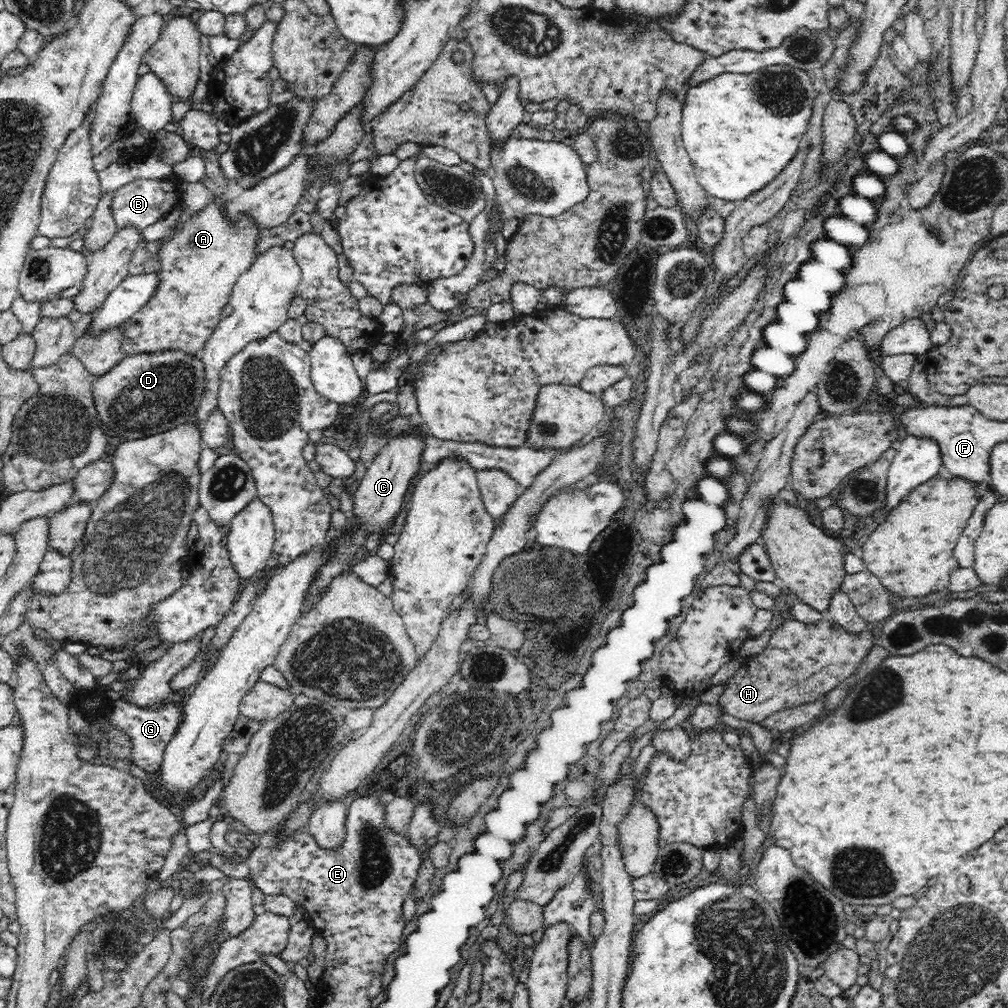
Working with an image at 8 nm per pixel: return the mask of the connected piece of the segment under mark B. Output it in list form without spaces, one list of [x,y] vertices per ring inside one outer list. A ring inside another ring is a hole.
[[[174,174],[162,179],[139,179],[122,186],[114,193],[112,198],[112,217],[118,229],[132,225],[143,228],[157,221],[166,211],[169,211],[176,203],[179,203],[182,183],[174,179]]]

